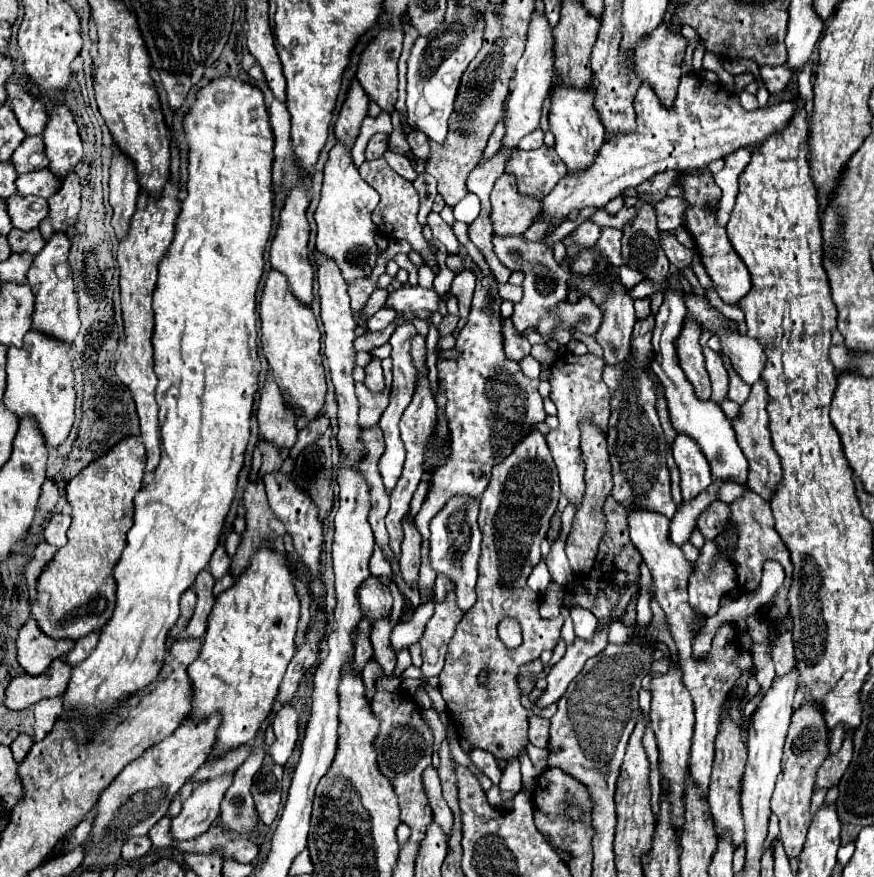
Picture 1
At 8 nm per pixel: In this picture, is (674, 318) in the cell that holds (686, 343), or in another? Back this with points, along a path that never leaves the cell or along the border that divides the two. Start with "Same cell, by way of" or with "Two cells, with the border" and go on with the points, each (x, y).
Two cells, with the border (689, 314), (685, 319), (681, 334), (676, 340), (679, 365), (689, 383), (693, 384), (695, 395), (700, 400), (710, 400)

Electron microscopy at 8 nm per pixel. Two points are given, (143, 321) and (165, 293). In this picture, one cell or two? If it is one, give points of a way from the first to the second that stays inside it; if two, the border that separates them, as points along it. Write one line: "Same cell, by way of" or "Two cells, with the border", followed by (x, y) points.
Two cells, with the border (157, 374), (154, 370), (155, 362), (152, 342), (155, 328), (152, 298), (158, 281), (161, 261), (165, 258), (166, 252), (169, 250), (173, 240)

